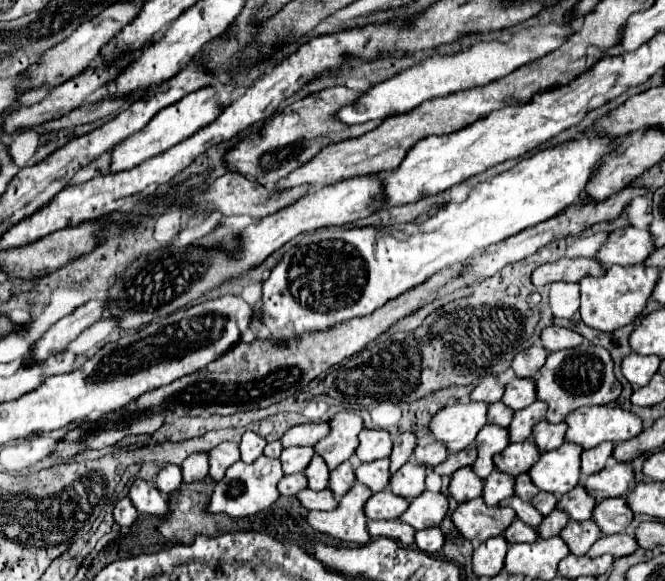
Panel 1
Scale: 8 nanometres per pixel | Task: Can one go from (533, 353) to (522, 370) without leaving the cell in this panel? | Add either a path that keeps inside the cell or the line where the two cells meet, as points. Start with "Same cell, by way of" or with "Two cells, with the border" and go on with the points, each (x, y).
Same cell, by way of (532, 366)

